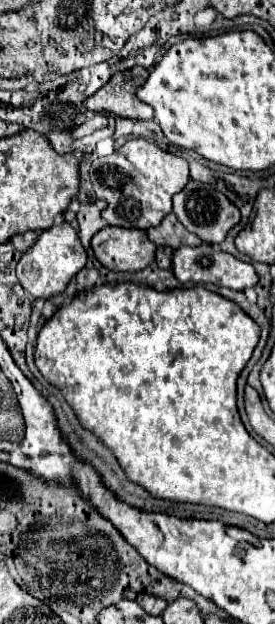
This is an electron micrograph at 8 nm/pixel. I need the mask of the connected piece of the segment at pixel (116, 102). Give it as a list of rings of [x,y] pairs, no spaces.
[[[138,67],[124,73],[116,73],[110,83],[106,83],[100,91],[88,97],[84,105],[90,111],[106,111],[128,119],[148,119],[152,117],[152,109],[136,97],[136,89],[142,87],[146,79],[148,71],[142,69],[138,73]]]

